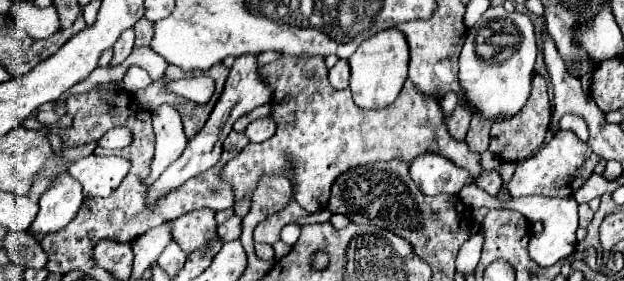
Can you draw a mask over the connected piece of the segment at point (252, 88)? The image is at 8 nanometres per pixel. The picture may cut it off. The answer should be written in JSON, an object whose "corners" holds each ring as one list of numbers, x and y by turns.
{"corners":[[245,54,243,58,237,58,233,68,231,68,231,74,227,78,227,84,223,88,223,94,221,98,217,100,209,120,205,122,205,126,201,128,201,132,197,132,197,136,193,136,187,144,187,148,183,150,183,154,153,182,153,186,149,188,149,200,155,200,159,198,161,194,173,190,173,188,179,188,181,184,185,184,185,180,205,172,207,168,215,166,221,158,221,150,223,150,223,140,227,138,227,134,231,132,233,128,233,122,237,118,241,118,243,114,251,112,253,108,257,106,263,106,271,102,271,86,267,86,267,82,263,82,263,78,259,78,259,64,257,64,257,56,255,54]]}

